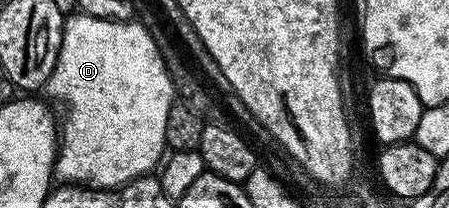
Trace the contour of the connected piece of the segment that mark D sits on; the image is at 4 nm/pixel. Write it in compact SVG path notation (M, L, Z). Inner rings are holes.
M77 16L65 18L56 67L44 86L45 96L55 106L62 105L66 112L66 118L60 121L60 144L54 171L62 183L85 183L95 189L112 190L137 177L147 176L153 170L150 168L163 160L164 127L168 123L168 111L175 104L176 92L161 51L145 26L134 19L105 21L99 17Z

